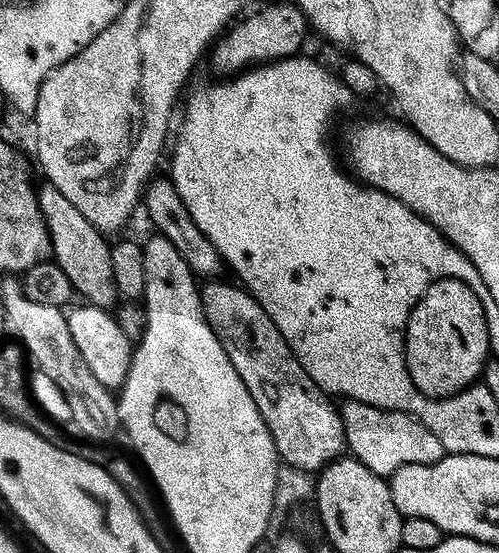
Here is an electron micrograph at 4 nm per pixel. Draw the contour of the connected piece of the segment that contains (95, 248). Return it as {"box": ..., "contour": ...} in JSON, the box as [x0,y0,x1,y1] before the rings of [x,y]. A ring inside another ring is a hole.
{"box":[37,181,118,310],"contour":[[[49,181],[43,182],[43,187],[39,186],[37,192],[38,208],[46,219],[50,234],[53,262],[64,269],[73,290],[81,294],[89,306],[111,310],[118,300],[118,292],[113,279],[111,244],[106,243],[107,236],[94,227],[92,221],[88,221],[84,213],[80,213],[80,209],[76,209],[76,205],[72,205],[72,201],[68,201],[68,197],[64,197],[64,193],[60,193],[60,189],[53,187]]]}

